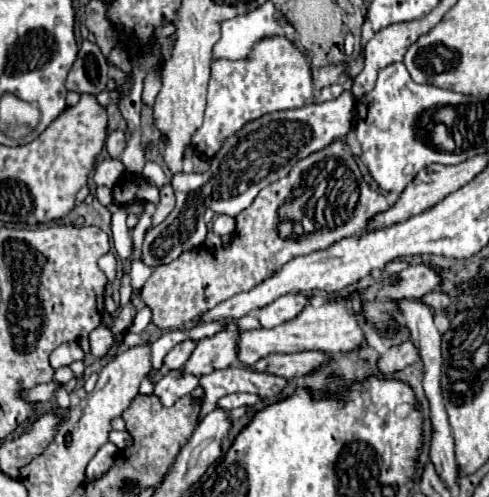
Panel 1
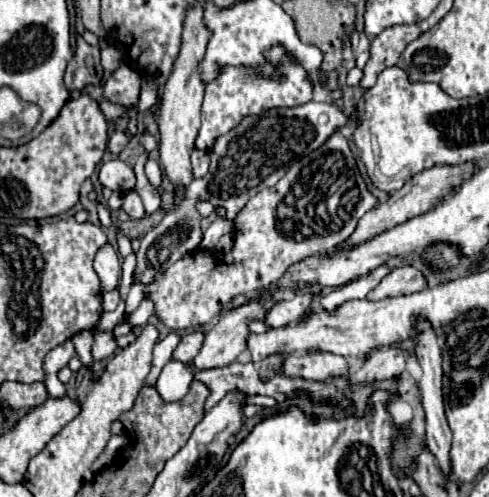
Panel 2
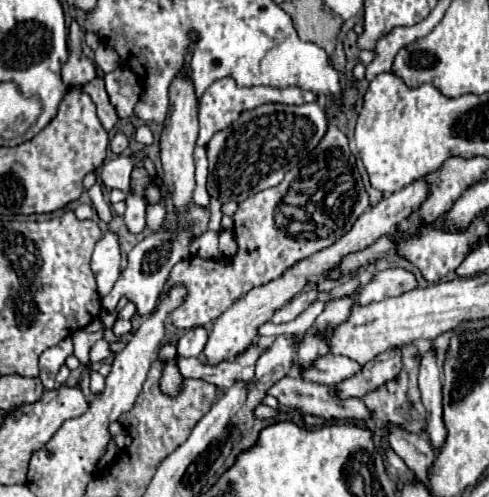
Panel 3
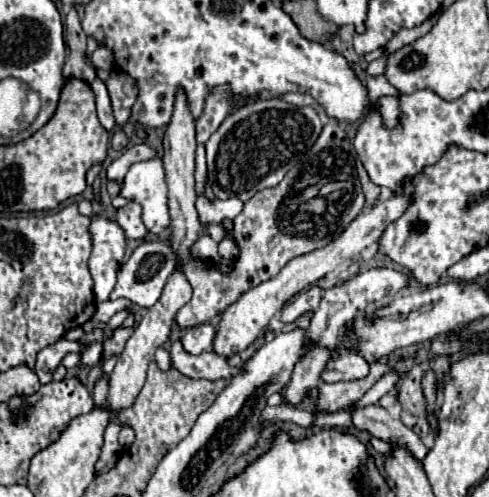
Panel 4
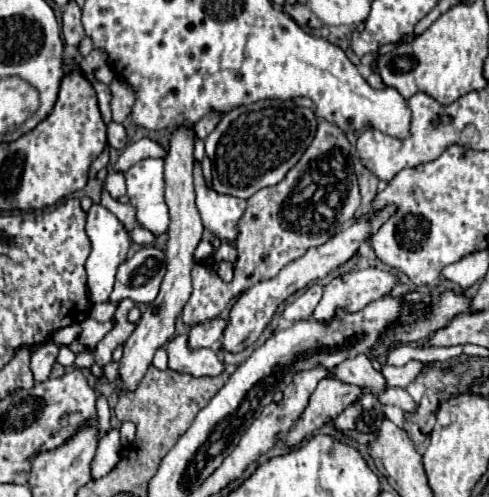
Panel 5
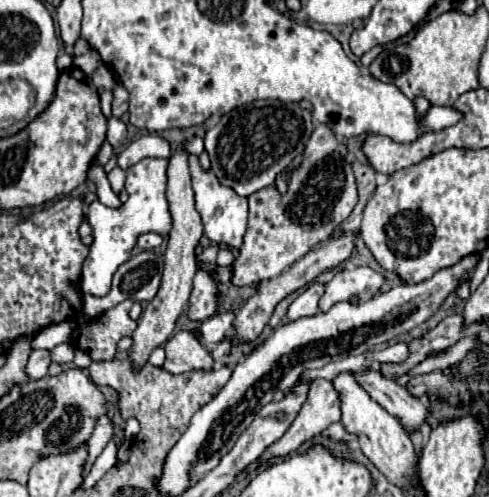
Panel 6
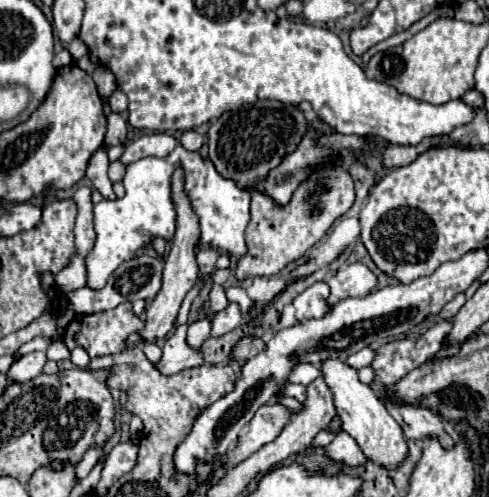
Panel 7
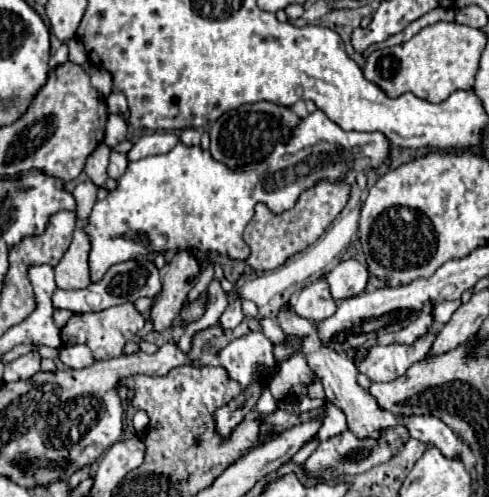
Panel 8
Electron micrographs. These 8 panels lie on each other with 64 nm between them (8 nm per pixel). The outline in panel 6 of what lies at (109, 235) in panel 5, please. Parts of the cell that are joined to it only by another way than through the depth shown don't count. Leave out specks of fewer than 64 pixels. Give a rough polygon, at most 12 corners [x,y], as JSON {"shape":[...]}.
{"shape":[[166,158],[126,170],[120,210],[90,204],[80,289],[106,296],[144,232],[172,228]]}

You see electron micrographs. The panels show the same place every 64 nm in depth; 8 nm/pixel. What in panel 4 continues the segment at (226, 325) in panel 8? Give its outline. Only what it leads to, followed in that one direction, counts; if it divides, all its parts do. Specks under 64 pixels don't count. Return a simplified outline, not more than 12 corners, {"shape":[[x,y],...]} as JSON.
{"shape":[[214,326],[188,328],[182,346],[188,354],[212,350]]}

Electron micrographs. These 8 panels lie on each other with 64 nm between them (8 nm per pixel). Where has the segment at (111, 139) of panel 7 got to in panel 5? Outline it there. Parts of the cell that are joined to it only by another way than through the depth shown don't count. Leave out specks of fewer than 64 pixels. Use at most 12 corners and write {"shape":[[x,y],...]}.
{"shape":[[116,122],[108,124],[108,144],[126,148],[126,130]]}

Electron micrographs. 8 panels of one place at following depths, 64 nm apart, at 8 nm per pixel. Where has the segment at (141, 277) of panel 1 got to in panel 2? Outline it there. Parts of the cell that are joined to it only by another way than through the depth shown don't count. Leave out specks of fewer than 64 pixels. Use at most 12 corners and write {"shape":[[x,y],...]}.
{"shape":[[132,284],[125,301],[125,316],[140,305],[145,286]]}

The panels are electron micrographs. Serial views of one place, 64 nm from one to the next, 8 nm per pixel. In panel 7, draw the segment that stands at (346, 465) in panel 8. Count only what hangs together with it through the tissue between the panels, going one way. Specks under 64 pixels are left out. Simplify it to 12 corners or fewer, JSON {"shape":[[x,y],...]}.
{"shape":[[346,432],[326,446],[332,460],[358,466],[366,456]]}

